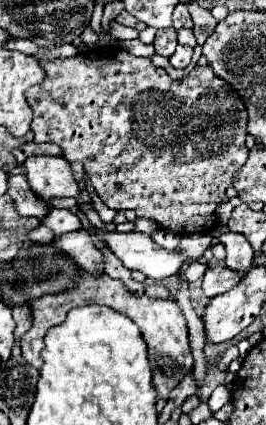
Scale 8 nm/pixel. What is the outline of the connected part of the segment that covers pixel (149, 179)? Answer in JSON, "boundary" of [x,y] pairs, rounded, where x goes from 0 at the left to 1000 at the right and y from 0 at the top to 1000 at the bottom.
{"boundary":[[[395,106],[395,111],[365,111],[350,120],[327,125],[289,125],[274,134],[214,134],[214,139],[139,139],[147,153],[169,167],[169,186],[147,200],[124,200],[117,209],[102,209],[94,228],[102,242],[124,256],[124,289],[117,289],[117,308],[132,313],[132,336],[207,336],[237,351],[237,369],[259,384],[282,379],[312,379],[320,388],[320,407],[335,412],[335,435],[365,449],[365,459],[387,468],[387,478],[432,496],[477,496],[500,492],[515,501],[515,511],[545,511],[545,515],[575,515],[590,520],[613,539],[665,548],[665,553],[711,553],[711,548],[778,548],[801,534],[816,534],[816,511],[808,511],[808,492],[823,478],[861,473],[861,464],[846,459],[846,445],[868,435],[876,426],[876,407],[929,379],[929,360],[936,351],[921,346],[921,322],[929,322],[929,261],[914,238],[891,228],[883,209],[846,195],[838,186],[823,186],[793,158],[748,158],[733,153],[711,172],[711,181],[695,186],[643,186],[620,162],[583,158],[568,148],[568,139],[538,139],[538,134],[508,134],[485,120],[440,111],[440,106]]]}

